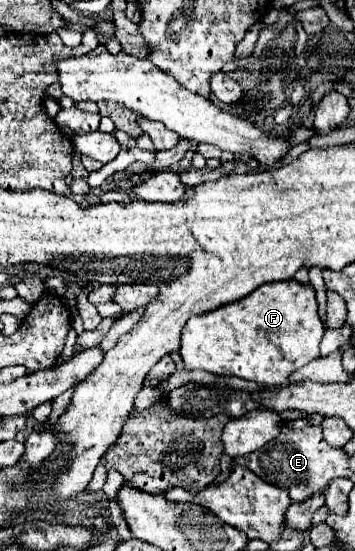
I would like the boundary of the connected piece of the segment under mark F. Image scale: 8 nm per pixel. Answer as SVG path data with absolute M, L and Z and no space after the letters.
M280 280L280 282L268 282L268 284L262 284L258 286L252 294L240 298L240 302L230 302L228 306L220 306L216 310L210 310L208 314L198 314L198 316L192 316L184 330L182 330L182 346L180 346L180 356L184 360L184 366L188 370L194 370L194 368L200 368L200 370L208 370L212 374L220 374L220 376L238 376L238 378L244 378L244 380L254 380L254 382L260 382L260 384L268 384L268 386L282 386L286 384L288 376L292 372L296 372L298 368L302 368L304 364L308 364L310 360L318 358L320 356L320 340L324 336L326 328L318 316L318 302L316 302L316 292L312 288L312 284L300 284L296 280Z

